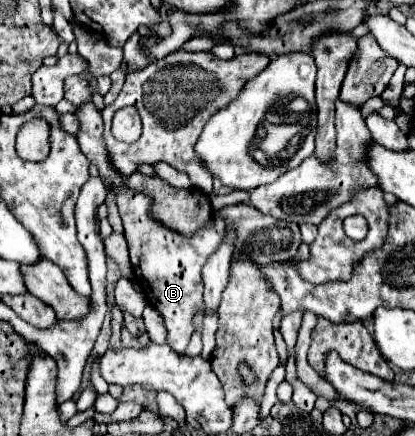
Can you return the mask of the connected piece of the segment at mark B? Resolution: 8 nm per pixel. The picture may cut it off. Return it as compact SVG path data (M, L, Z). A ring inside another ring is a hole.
M85 103L75 113L81 121L81 131L77 135L77 141L81 145L83 155L99 169L101 181L105 181L107 189L113 189L115 203L119 209L119 215L123 219L125 227L125 239L129 247L129 259L133 265L133 271L137 271L137 277L141 281L143 293L151 307L155 307L161 317L163 325L167 329L167 343L175 353L183 353L187 343L191 341L191 335L195 333L193 317L197 311L205 313L203 303L203 281L201 281L201 267L205 265L207 257L217 249L217 243L221 243L221 235L225 233L225 221L219 213L213 215L213 221L199 227L191 237L185 237L163 223L159 223L151 215L153 199L129 189L125 185L125 177L117 173L111 165L109 151L105 147L103 139L103 119L101 113L93 107L93 103Z

